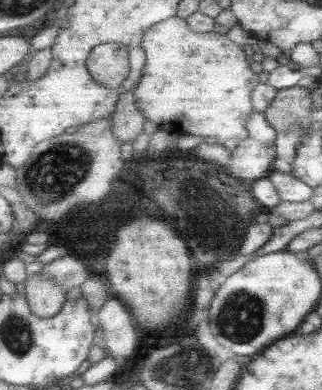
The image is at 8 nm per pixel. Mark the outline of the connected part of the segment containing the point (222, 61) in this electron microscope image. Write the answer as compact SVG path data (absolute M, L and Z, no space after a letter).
M173 16L144 31L140 36L140 47L145 62L140 79L133 87L133 98L145 121L150 121L160 131L212 137L218 143L226 139L234 139L236 143L248 136L245 121L253 111L249 95L259 82L258 74L250 70L240 46L232 43L224 34L192 31L184 20Z

